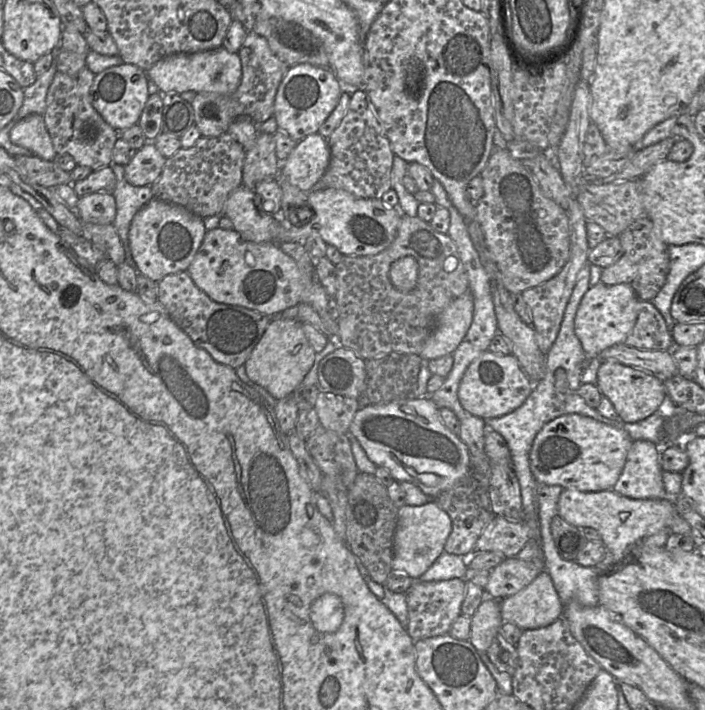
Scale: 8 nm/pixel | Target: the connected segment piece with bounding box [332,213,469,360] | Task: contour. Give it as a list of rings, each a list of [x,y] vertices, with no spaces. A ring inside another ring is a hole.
[[[402,213],[397,235],[389,247],[370,256],[343,255],[335,266],[337,288],[332,298],[335,299],[339,310],[339,342],[342,347],[353,350],[363,360],[392,352],[420,355],[439,315],[452,301],[469,291],[467,271],[449,235],[435,231],[430,223],[417,216],[411,217]],[[404,256],[412,256],[419,266],[416,286],[406,293],[397,290],[389,278],[392,264]]]

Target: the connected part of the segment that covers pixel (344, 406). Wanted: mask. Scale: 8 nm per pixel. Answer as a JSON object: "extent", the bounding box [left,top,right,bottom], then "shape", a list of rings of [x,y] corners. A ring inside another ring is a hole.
{"extent":[314,391,360,434],"shape":[[[324,391],[319,392],[314,405],[320,425],[341,434],[349,433],[350,424],[360,407],[357,398]]]}

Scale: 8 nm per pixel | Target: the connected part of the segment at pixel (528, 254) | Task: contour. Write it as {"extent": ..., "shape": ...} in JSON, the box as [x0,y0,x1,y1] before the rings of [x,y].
{"extent":[476,127,570,293],"shape":[[[496,127],[493,152],[480,174],[484,194],[476,203],[476,210],[486,244],[502,275],[505,288],[510,293],[521,293],[554,277],[568,261],[570,254],[569,216],[565,209],[543,194],[530,169],[510,154],[507,145],[508,142]]]}

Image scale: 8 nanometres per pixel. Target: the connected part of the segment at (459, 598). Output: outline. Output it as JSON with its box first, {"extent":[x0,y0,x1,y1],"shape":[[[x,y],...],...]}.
{"extent":[406,578,467,641],"shape":[[[459,578],[430,582],[413,580],[406,592],[408,610],[406,630],[414,641],[448,634],[454,621],[461,615],[466,585],[467,581]]]}

